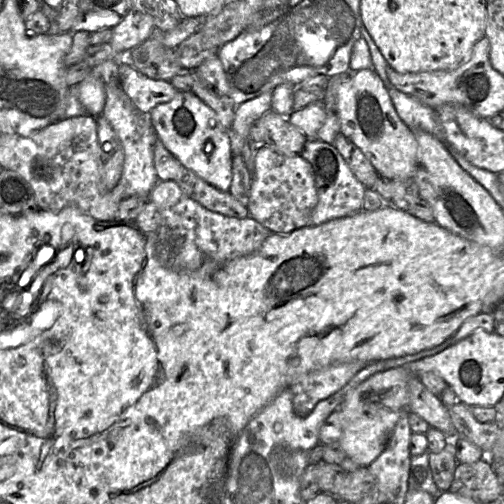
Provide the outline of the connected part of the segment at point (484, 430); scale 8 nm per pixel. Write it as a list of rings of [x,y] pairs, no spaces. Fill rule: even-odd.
[[[461,400],[458,404],[446,407],[460,437],[466,437],[481,447],[483,451],[491,452],[491,461],[494,462],[493,449],[502,428],[496,423],[481,423],[478,421],[472,412],[472,407],[480,406],[470,406]]]

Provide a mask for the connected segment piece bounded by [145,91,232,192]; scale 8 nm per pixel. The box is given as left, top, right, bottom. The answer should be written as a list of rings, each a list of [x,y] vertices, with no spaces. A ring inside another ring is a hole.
[[[178,91],[175,97],[145,114],[164,147],[182,165],[208,184],[230,190],[232,183],[232,153],[229,130],[220,123],[216,113],[191,91]]]

